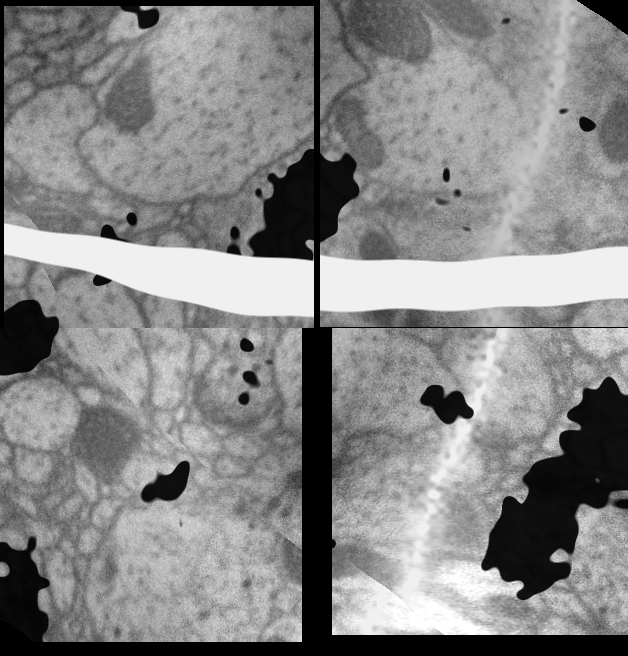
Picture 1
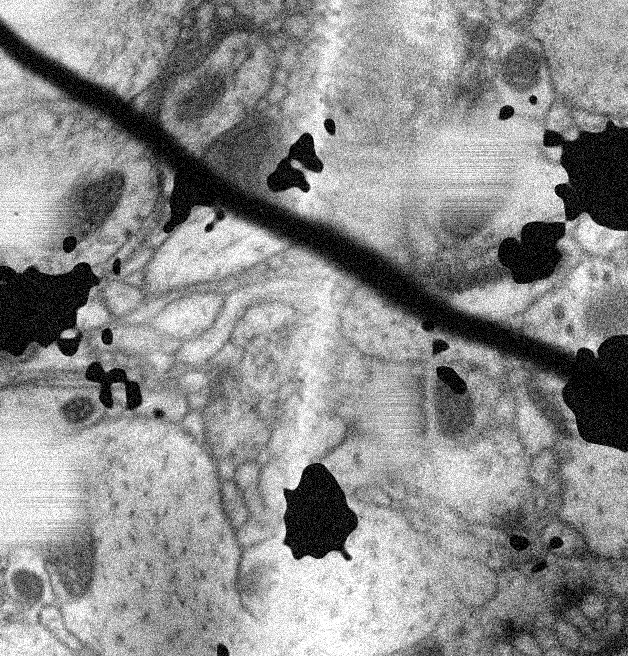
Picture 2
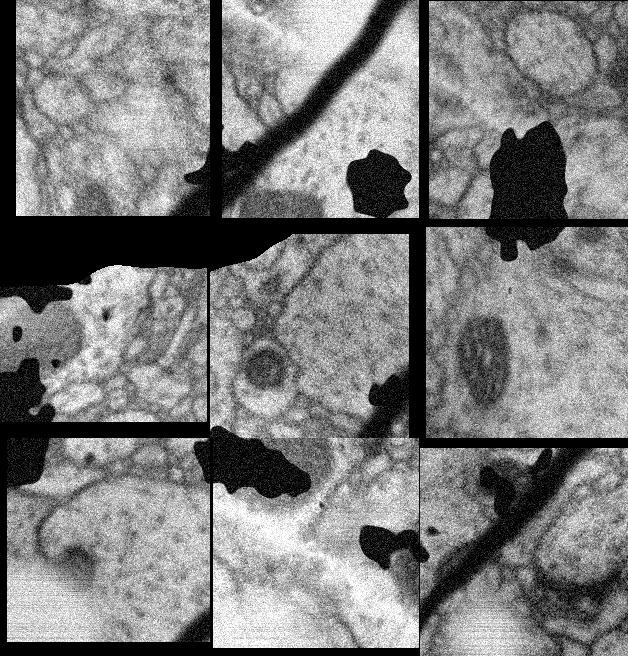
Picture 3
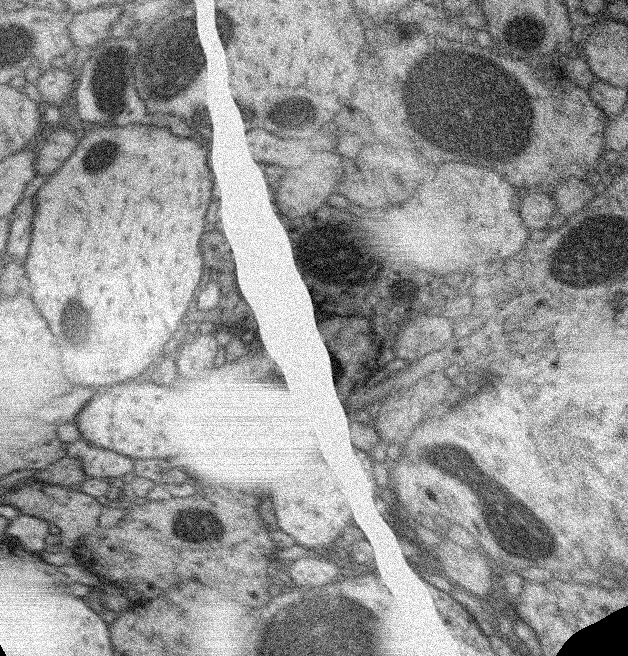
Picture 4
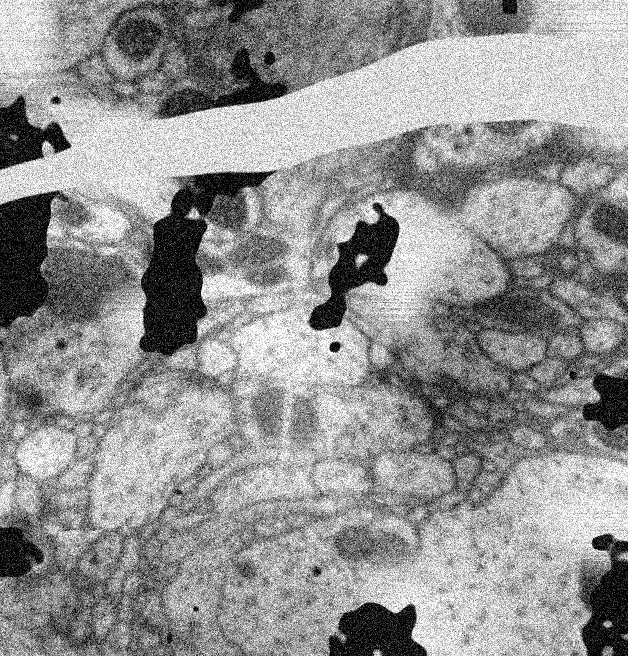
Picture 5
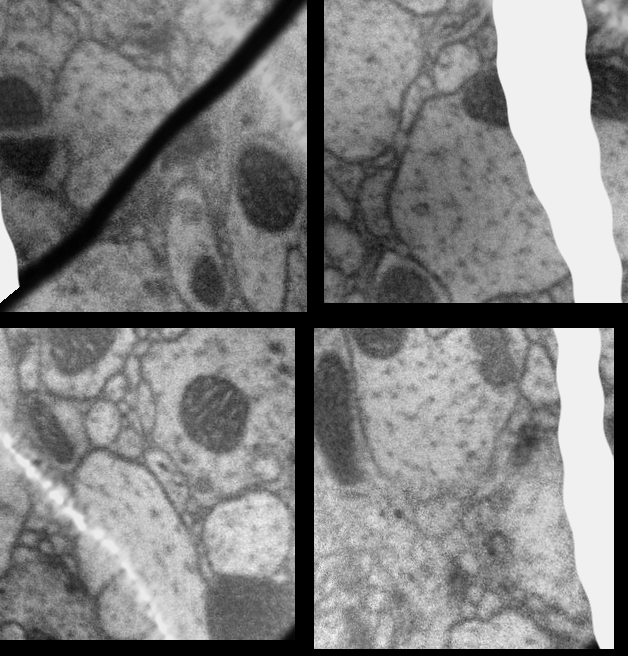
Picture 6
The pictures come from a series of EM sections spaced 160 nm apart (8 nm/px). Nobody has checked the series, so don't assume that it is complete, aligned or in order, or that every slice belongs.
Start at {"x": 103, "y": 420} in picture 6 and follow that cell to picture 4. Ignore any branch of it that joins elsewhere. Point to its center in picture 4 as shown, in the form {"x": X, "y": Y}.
{"x": 102, "y": 463}

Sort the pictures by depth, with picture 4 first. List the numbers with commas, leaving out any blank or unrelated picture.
4, 3, 1, 6, 2, 5

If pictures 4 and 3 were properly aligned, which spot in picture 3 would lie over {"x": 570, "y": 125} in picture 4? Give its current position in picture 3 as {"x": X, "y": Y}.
{"x": 534, "y": 624}

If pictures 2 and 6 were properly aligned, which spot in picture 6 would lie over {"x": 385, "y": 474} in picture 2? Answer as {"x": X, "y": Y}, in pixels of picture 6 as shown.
{"x": 524, "y": 429}

